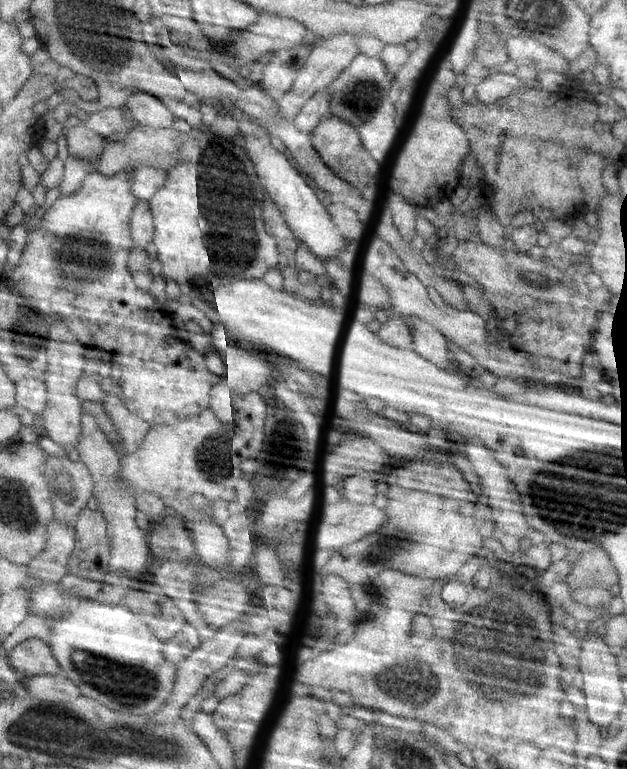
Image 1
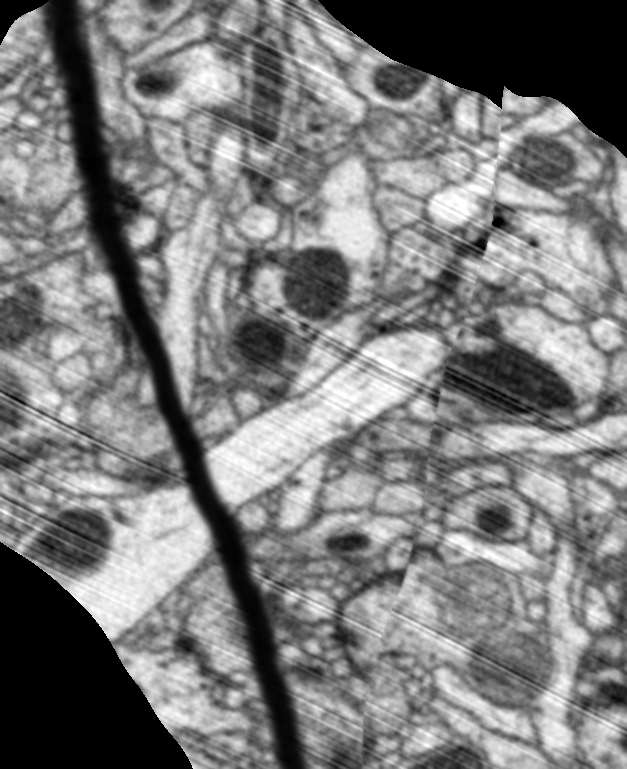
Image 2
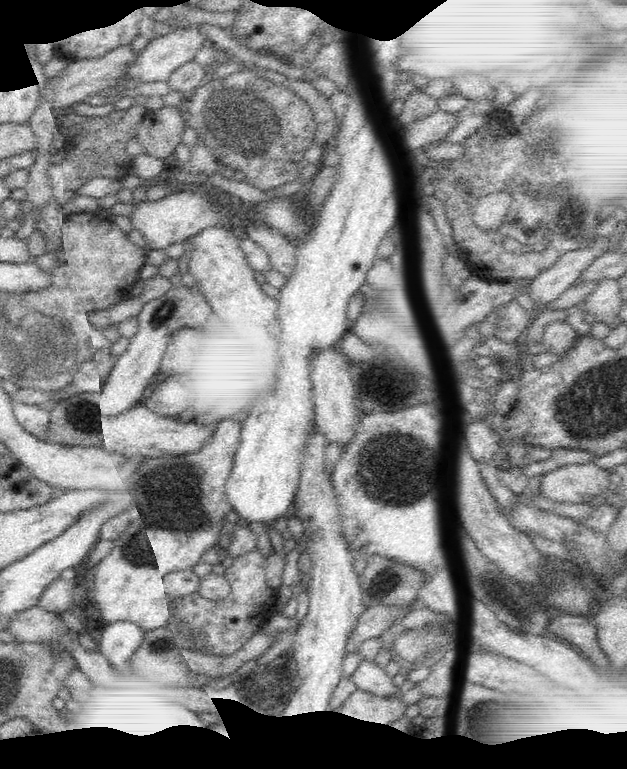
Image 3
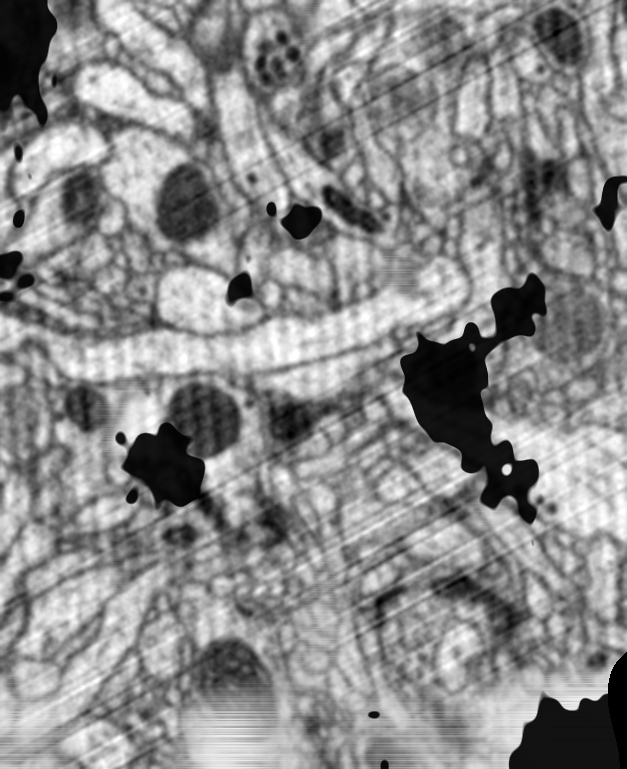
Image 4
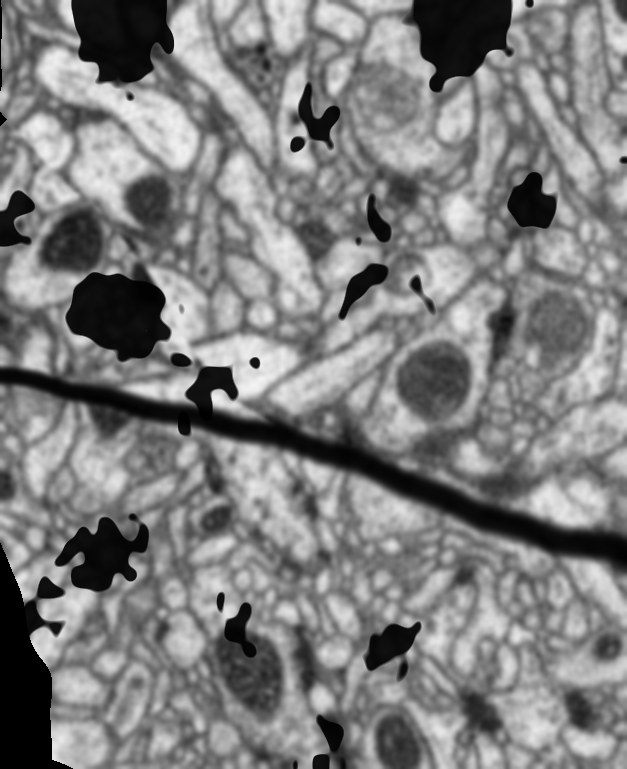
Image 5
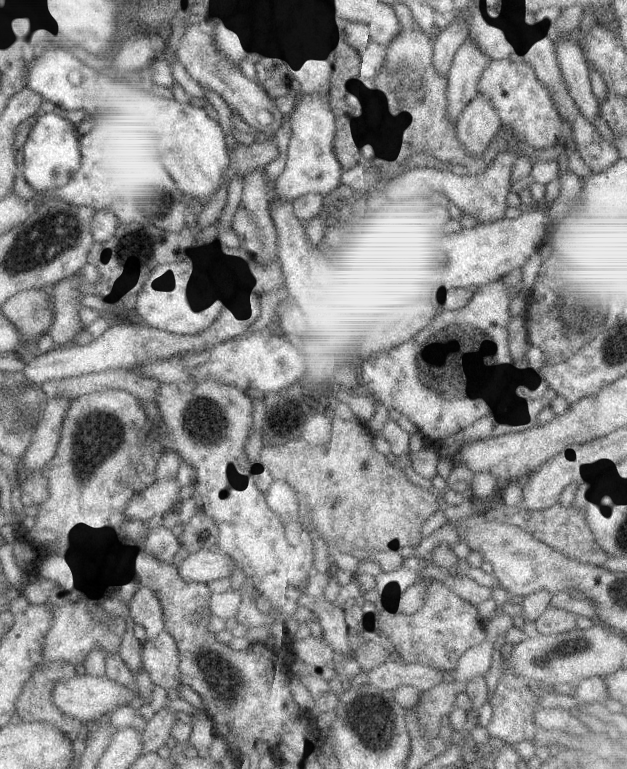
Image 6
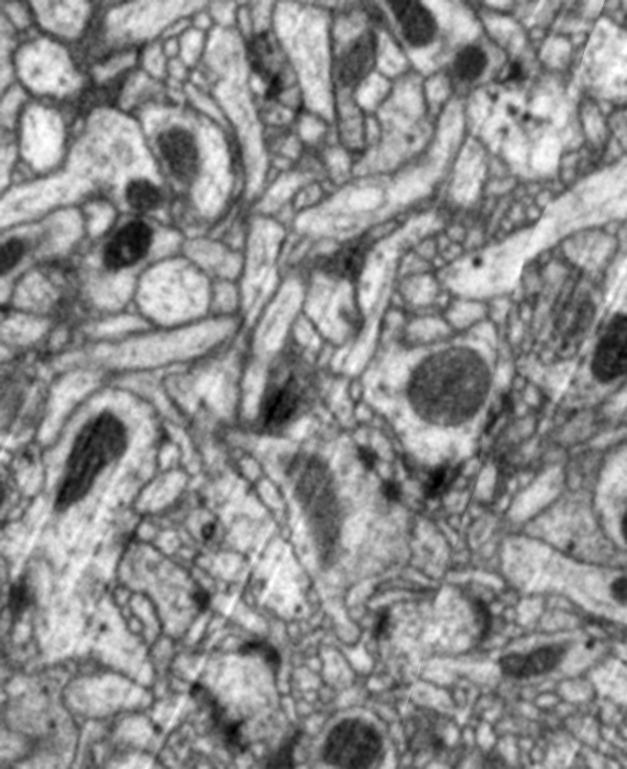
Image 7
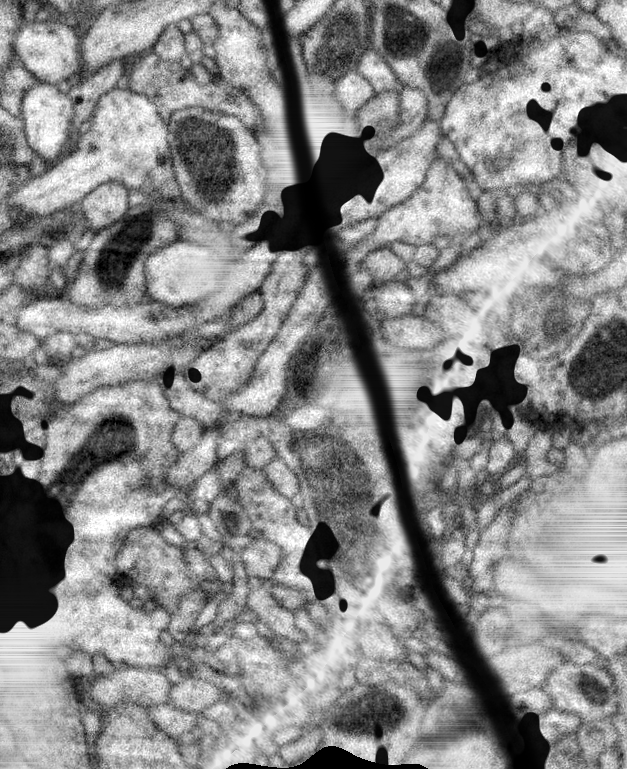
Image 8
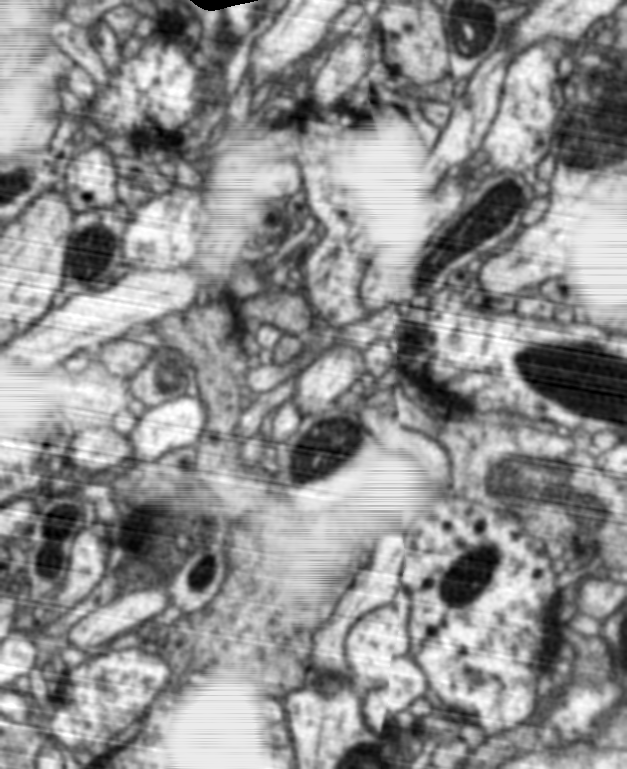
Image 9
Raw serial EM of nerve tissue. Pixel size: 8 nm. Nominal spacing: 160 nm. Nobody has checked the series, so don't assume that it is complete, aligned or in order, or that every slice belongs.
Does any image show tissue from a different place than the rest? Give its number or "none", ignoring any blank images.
9

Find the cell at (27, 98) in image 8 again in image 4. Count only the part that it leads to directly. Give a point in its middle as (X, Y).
(66, 143)

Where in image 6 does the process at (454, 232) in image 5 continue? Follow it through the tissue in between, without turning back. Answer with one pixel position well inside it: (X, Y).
(483, 196)

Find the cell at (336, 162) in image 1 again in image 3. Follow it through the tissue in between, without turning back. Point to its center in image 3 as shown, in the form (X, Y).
(84, 420)

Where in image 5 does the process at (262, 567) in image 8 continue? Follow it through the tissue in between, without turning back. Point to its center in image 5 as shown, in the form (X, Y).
(211, 551)

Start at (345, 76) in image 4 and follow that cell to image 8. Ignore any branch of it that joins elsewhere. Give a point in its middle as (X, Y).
(352, 91)

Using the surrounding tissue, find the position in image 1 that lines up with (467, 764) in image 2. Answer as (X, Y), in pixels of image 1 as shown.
(518, 4)

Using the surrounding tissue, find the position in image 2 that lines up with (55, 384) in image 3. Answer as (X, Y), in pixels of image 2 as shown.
(496, 567)

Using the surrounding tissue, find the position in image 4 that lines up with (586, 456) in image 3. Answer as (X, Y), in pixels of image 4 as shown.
(189, 670)

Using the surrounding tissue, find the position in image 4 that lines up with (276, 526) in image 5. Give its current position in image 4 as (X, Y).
(255, 539)

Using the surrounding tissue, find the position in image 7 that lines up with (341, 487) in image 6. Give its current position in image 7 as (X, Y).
(335, 512)

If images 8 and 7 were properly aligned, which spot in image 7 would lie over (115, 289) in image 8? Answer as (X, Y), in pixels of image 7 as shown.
(105, 296)

